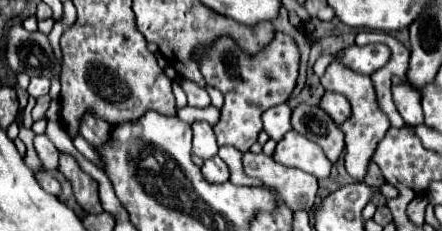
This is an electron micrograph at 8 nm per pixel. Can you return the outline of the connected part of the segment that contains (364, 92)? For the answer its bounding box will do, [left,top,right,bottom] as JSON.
[320,61,390,182]

